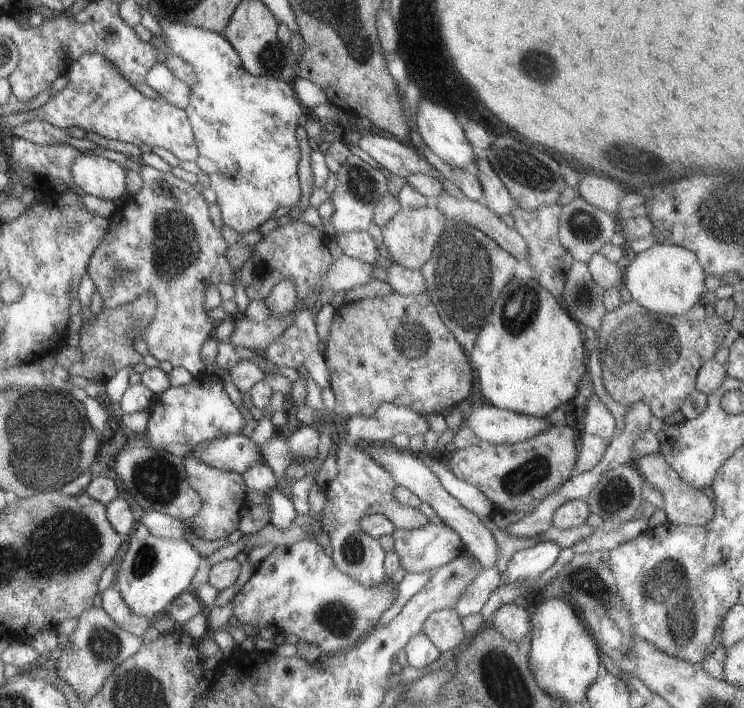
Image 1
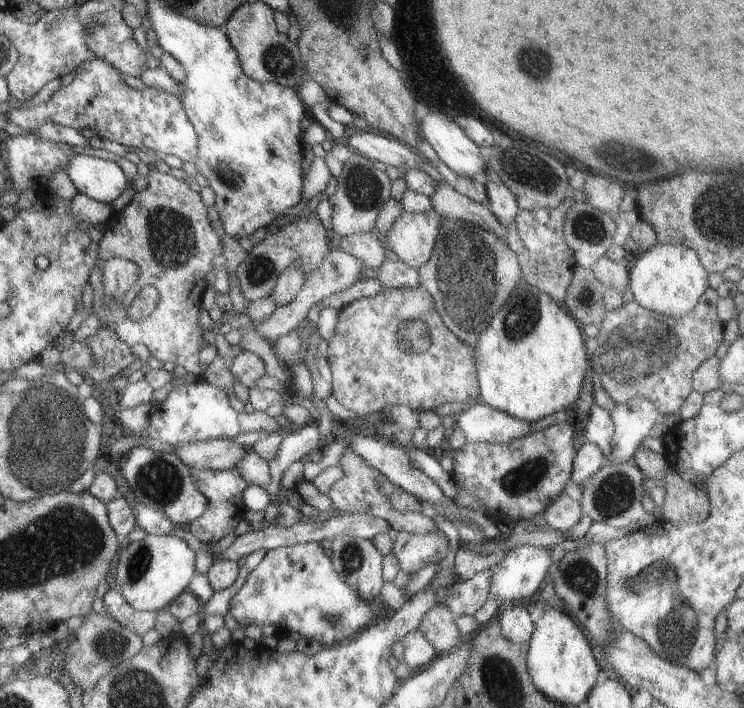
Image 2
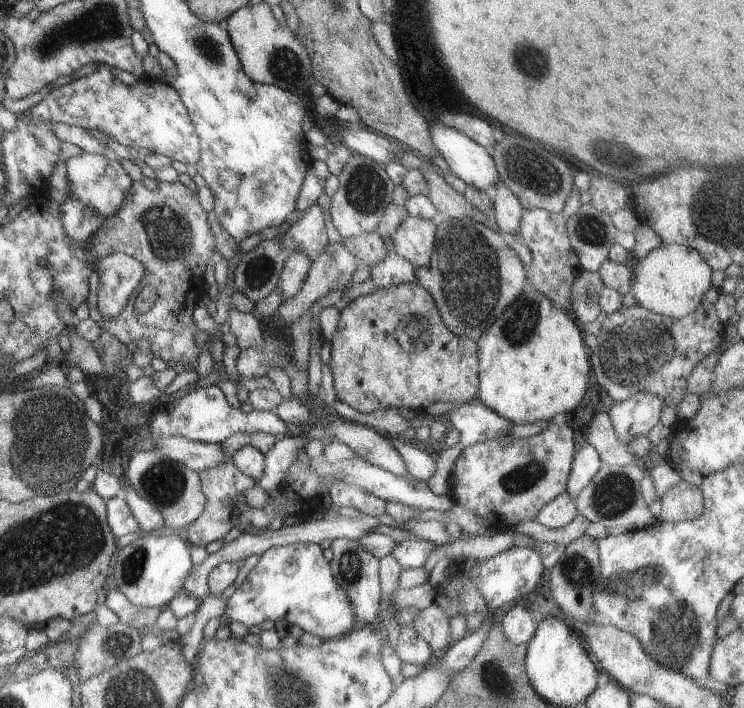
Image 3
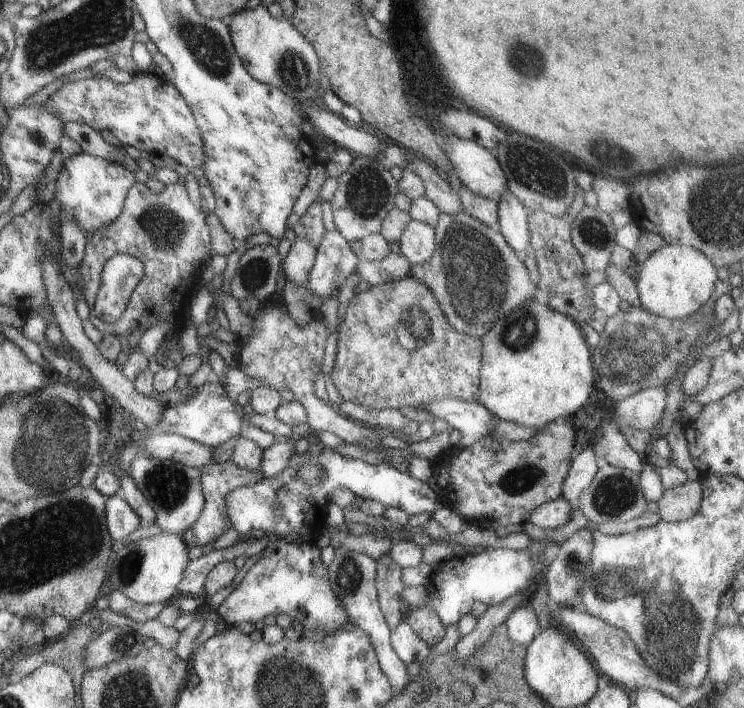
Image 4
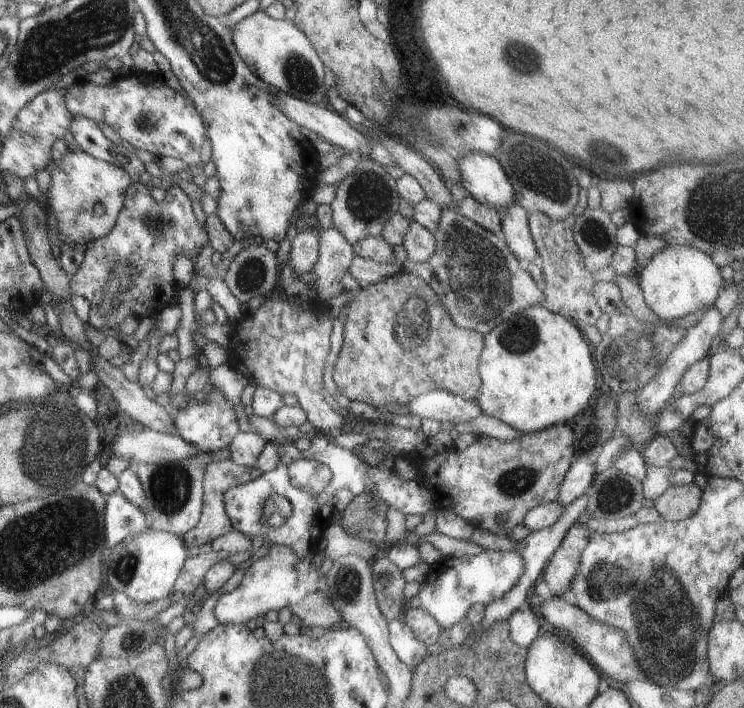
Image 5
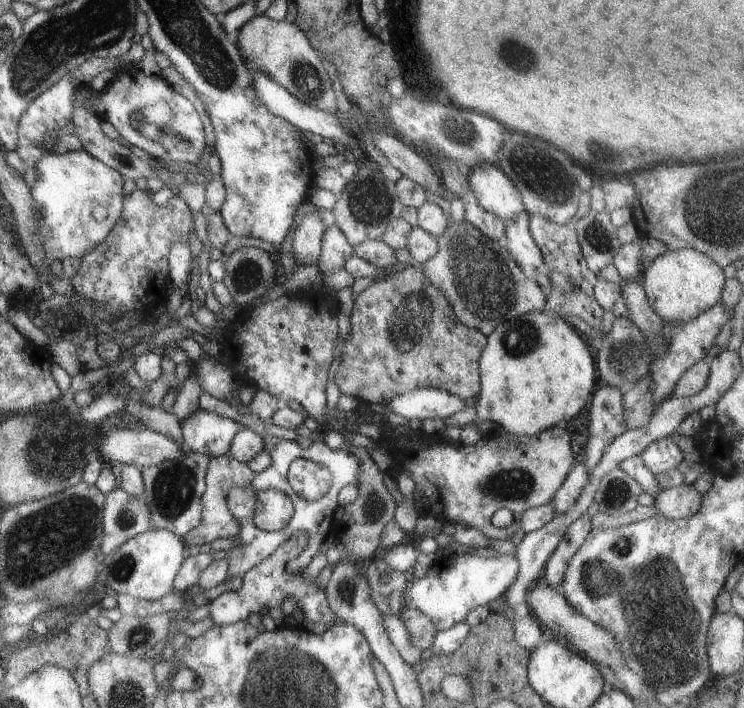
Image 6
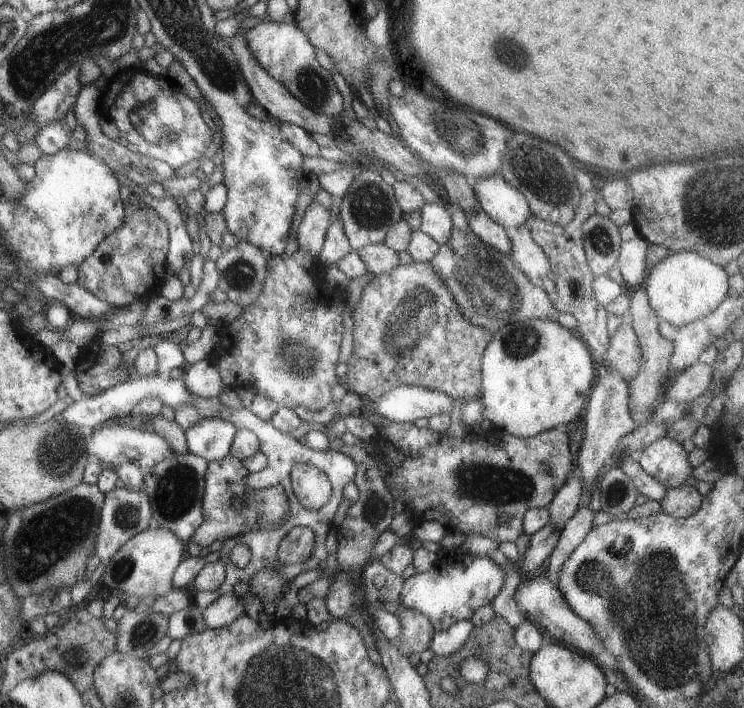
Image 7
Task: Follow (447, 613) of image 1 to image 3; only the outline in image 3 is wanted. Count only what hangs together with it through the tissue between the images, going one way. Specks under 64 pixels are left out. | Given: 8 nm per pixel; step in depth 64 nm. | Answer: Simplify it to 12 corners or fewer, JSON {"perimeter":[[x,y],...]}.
{"perimeter":[[435,604],[412,619],[415,633],[431,650],[447,650],[448,619]]}

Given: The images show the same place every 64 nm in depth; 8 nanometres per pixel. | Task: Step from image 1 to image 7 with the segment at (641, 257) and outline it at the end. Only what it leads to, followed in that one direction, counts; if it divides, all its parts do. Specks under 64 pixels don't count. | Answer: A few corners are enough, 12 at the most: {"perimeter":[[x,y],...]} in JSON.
{"perimeter":[[670,253],[642,287],[660,322],[683,326],[727,297],[721,266]]}

